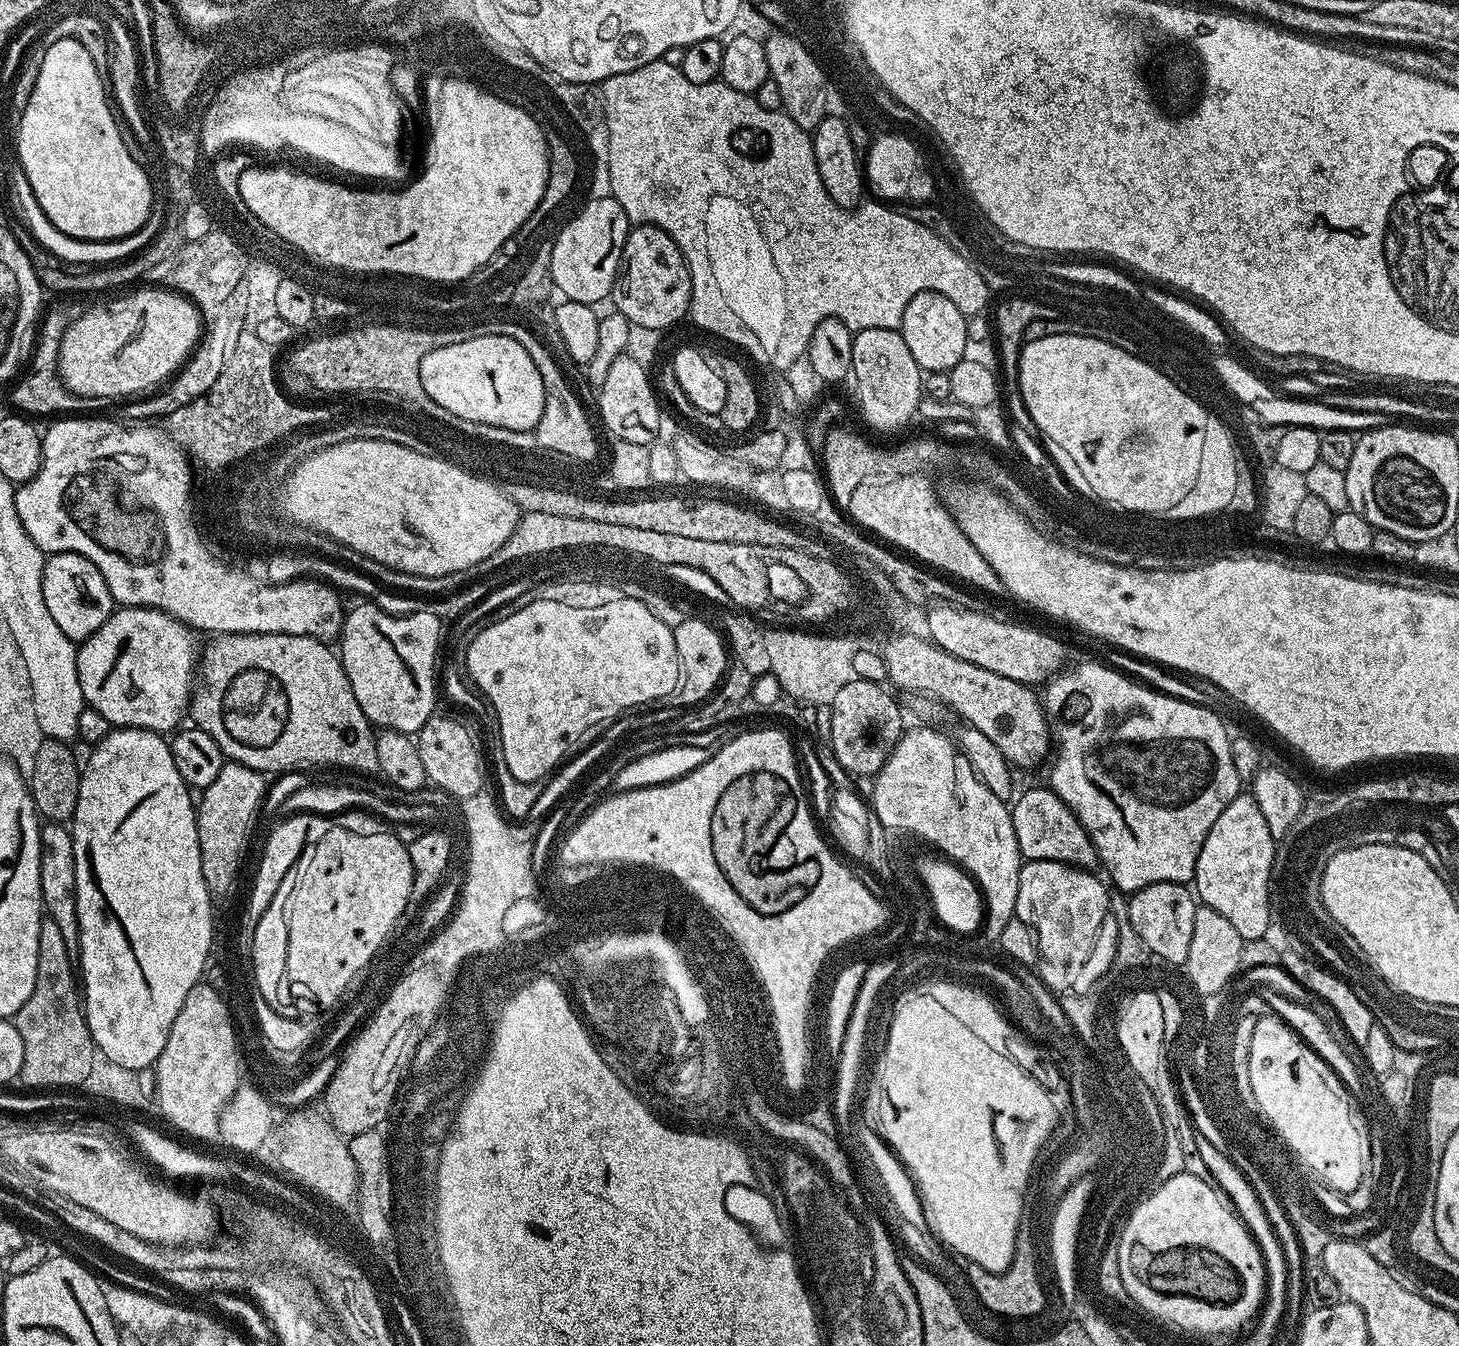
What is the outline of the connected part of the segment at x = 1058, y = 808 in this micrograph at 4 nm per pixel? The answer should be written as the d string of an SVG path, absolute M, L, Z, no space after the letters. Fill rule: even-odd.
M1041 786L1041 788L1028 788L1019 796L1020 793L1015 797L1010 811L1014 838L1025 861L1062 862L1085 870L1097 867L1096 847L1090 834L1084 829L1082 822L1078 822L1070 806L1066 806L1066 802L1058 798L1058 794L1054 794L1047 786Z

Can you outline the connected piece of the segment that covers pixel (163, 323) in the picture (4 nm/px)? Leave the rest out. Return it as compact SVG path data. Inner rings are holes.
M144 286L141 292L120 296L109 304L100 304L97 308L90 309L89 312L88 309L81 311L72 321L64 332L58 354L60 380L79 396L139 397L149 390L159 389L180 371L181 366L188 361L188 355L196 349L201 331L200 312L187 296L159 286Z

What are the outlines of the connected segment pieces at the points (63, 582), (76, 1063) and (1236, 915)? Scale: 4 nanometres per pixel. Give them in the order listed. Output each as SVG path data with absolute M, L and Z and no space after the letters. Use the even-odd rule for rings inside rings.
M54 552L45 559L42 574L42 598L46 598L46 607L50 610L54 622L58 622L62 634L66 634L66 638L74 642L93 636L108 621L114 611L114 601L106 586L106 578L102 578L94 562L90 562L84 556L79 556L76 552Z
M49 918L41 919L40 929L38 930L38 970L34 978L34 990L26 1002L16 1012L14 1023L18 1034L22 1034L22 1070L18 1077L19 1083L24 1083L28 1090L64 1090L60 1088L72 1088L75 1084L83 1085L90 1074L90 1066L98 1059L98 1049L92 1042L92 1035L88 1029L88 1021L84 1018L84 1009L82 1007L82 996L78 991L78 976L74 971L73 953L66 950L66 938L62 938L62 930L58 930L58 925Z
M1250 794L1236 796L1234 802L1218 814L1218 822L1210 826L1210 834L1206 834L1206 842L1198 854L1194 892L1199 903L1205 908L1218 910L1218 914L1228 919L1245 941L1265 939L1272 922L1268 883L1272 881L1272 863L1277 856L1278 841L1270 834L1270 826L1266 826L1266 817L1262 815L1262 810L1258 810L1258 802L1254 802Z

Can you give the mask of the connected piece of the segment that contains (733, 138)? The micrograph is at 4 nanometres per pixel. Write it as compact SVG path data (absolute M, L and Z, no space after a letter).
M655 60L646 66L638 66L638 70L630 70L626 74L614 74L610 78L606 78L598 88L601 98L604 100L604 118L606 121L606 129L608 128L608 136L606 132L606 147L609 150L610 170L606 175L606 181L612 189L610 195L613 200L622 206L622 210L626 214L626 218L633 225L638 224L656 224L662 230L666 230L666 234L670 234L674 238L674 242L678 246L678 250L682 250L684 261L688 263L688 273L692 279L692 306L690 309L690 320L693 320L700 328L705 328L708 332L713 332L716 336L721 336L724 340L729 340L732 344L737 344L740 348L745 348L754 359L760 364L769 364L772 368L779 368L785 370L798 359L800 356L805 355L808 351L808 343L814 334L814 326L818 326L818 322L822 322L826 318L833 316L842 321L846 327L851 328L853 333L861 332L862 330L874 330L875 328L899 328L902 322L902 314L906 314L906 305L910 303L910 298L914 298L914 294L922 294L923 292L940 292L946 298L950 298L950 302L962 311L965 315L967 312L975 312L981 307L989 307L990 291L983 281L983 274L979 267L973 261L967 259L963 251L955 252L953 245L944 241L937 233L928 230L924 224L919 224L913 218L908 217L906 214L896 213L894 209L890 208L888 204L881 202L867 202L861 203L859 206L850 209L838 206L834 202L834 198L830 198L830 194L826 194L826 186L822 186L822 178L818 174L818 166L814 162L814 150L812 149L811 135L805 129L800 128L795 124L791 118L784 113L784 111L771 112L762 106L758 106L755 95L747 92L739 92L730 86L726 86L722 82L713 82L710 84L695 84L689 82L686 74L682 74L679 68L668 66L663 60Z

